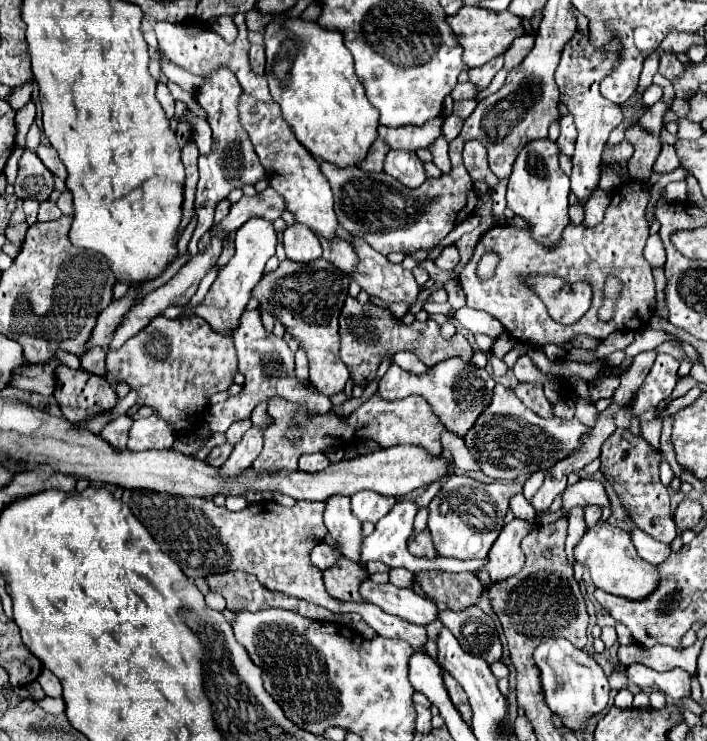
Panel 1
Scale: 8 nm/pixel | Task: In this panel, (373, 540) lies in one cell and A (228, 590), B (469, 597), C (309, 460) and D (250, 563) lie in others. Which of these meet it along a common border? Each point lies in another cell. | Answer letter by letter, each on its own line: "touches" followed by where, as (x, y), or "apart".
A: apart
B: touches (445, 571)
C: apart
D: apart

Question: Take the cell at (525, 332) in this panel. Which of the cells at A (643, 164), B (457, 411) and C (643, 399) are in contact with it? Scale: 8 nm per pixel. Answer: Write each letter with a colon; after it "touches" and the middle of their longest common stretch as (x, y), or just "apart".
A: touches (639, 181)
B: apart
C: apart

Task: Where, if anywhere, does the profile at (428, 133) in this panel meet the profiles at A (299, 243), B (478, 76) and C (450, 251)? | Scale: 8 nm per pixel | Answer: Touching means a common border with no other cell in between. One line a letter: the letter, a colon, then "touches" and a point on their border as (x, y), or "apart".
A: apart
B: apart
C: apart

